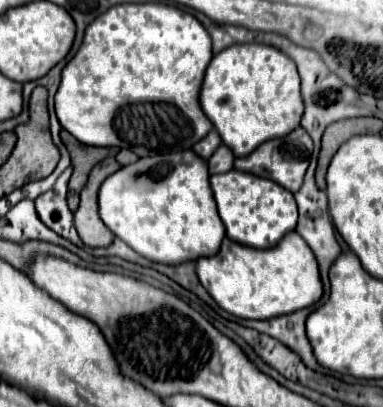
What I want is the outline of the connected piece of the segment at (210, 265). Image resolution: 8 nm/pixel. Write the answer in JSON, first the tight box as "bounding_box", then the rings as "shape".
{"bounding_box":[196,232,322,320],"shape":[[[288,232],[280,244],[268,250],[256,250],[224,238],[216,256],[196,260],[196,274],[222,310],[248,320],[268,320],[290,314],[316,304],[322,296],[316,258],[296,232]]]}

